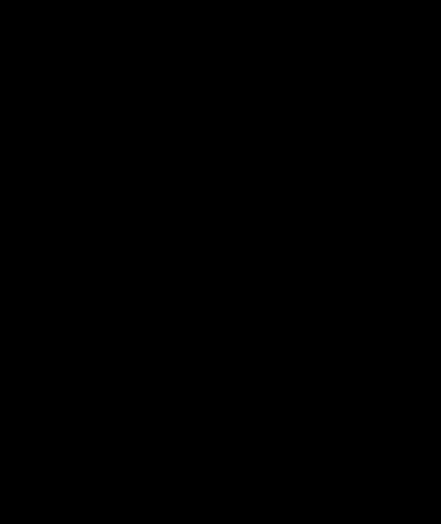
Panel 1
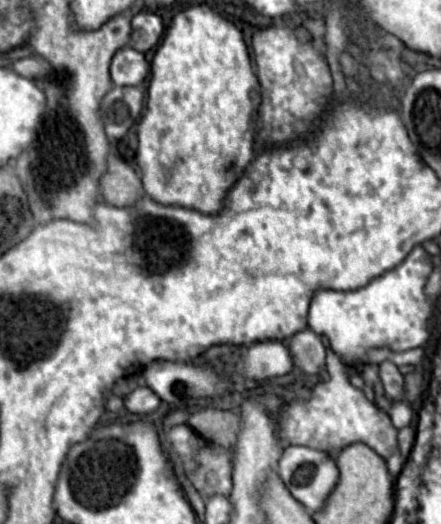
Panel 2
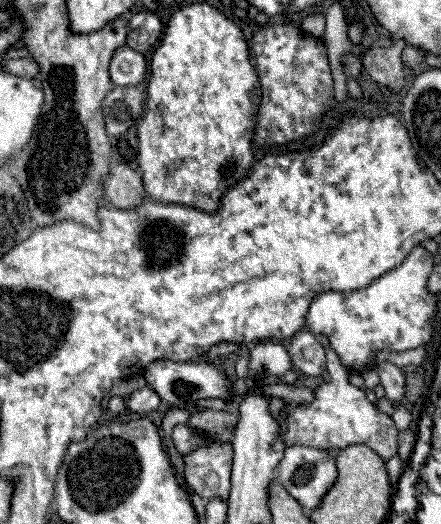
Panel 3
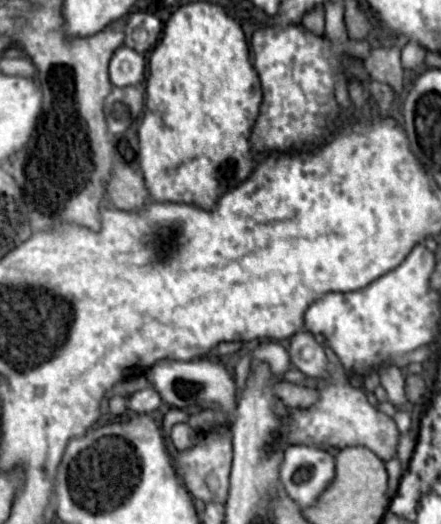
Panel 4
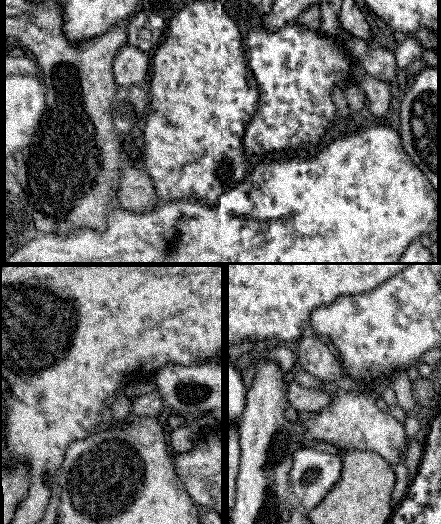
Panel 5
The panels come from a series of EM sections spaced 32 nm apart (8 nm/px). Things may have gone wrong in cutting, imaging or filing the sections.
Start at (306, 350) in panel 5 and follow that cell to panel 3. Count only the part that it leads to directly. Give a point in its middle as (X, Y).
(308, 354)

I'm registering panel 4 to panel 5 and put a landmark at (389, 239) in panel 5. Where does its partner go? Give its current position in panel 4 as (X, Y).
(394, 240)

